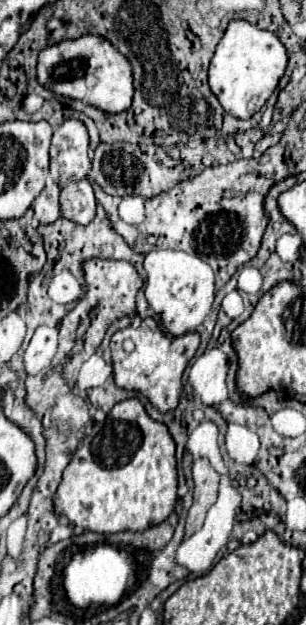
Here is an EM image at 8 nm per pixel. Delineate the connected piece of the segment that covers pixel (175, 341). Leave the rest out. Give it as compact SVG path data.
M144 318L124 330L118 330L112 336L110 350L112 350L112 366L114 366L114 380L120 388L142 392L154 408L160 412L174 410L182 396L182 376L188 362L194 358L200 346L200 334L188 332L178 338L170 338L154 318Z

